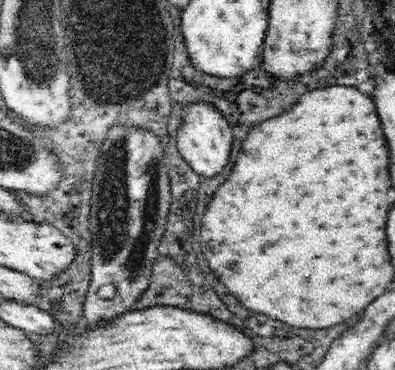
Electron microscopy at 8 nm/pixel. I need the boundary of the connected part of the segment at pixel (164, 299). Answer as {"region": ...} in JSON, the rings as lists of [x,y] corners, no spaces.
{"region":[[[167,255],[156,256],[152,275],[147,288],[133,303],[132,310],[138,311],[152,306],[172,306],[185,308],[192,290],[189,276],[179,263]]]}

